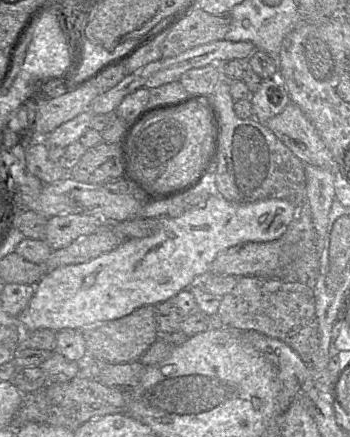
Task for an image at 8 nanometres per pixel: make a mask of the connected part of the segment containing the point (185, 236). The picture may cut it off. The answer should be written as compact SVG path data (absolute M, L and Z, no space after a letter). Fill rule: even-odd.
M212 194L202 208L189 209L177 218L160 219L158 229L149 237L125 240L114 250L88 262L47 270L16 321L23 331L46 328L55 332L66 328L85 329L96 322L122 318L142 306L156 305L190 288L209 272L210 264L220 252L243 243L269 242L280 238L296 215L297 207L286 200L268 199L240 204Z

